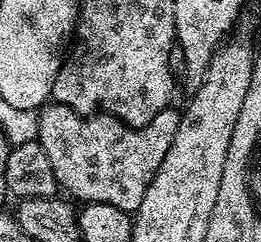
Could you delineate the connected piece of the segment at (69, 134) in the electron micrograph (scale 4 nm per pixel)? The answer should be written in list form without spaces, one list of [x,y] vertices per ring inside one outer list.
[[[52,101],[39,112],[38,141],[50,157],[50,169],[54,169],[61,192],[69,191],[64,193],[73,200],[80,199],[81,204],[105,203],[135,213],[150,181],[154,181],[154,173],[158,173],[158,165],[162,165],[162,157],[166,157],[166,149],[174,141],[174,133],[178,133],[180,117],[181,112],[170,105],[154,121],[131,127],[112,115],[80,115],[65,103]]]

